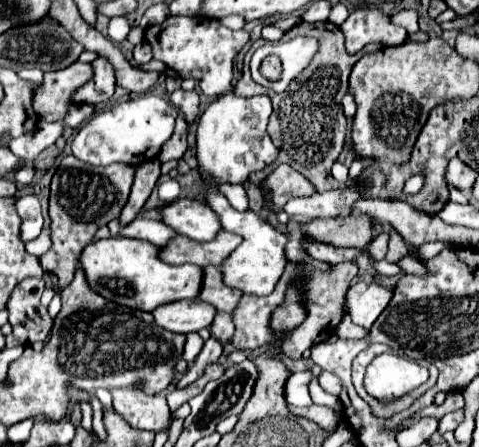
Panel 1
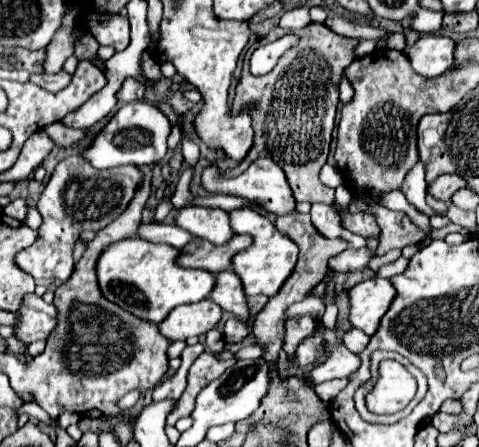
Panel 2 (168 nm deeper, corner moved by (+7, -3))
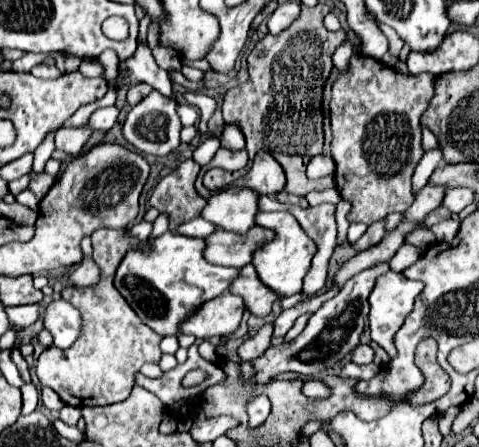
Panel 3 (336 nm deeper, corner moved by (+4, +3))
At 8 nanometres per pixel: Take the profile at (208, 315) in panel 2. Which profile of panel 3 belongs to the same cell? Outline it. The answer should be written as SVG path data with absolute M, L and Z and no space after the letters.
M223 294L215 300L209 300L183 324L183 334L191 334L195 338L213 338L227 336L239 328L241 316L245 312L243 298L235 294Z

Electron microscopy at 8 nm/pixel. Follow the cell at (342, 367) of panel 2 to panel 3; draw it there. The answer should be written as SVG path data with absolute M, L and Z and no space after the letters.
M357 346L355 350L353 350L353 354L351 354L351 360L355 362L355 364L371 364L373 362L373 356L375 356L375 352L373 352L373 348L371 346Z

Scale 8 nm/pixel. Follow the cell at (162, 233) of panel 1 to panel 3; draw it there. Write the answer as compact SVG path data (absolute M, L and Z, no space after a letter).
M195 218L195 220L189 220L187 224L183 224L183 228L179 228L181 234L185 236L197 236L197 238L207 238L209 234L215 232L215 224L203 220L203 218Z

